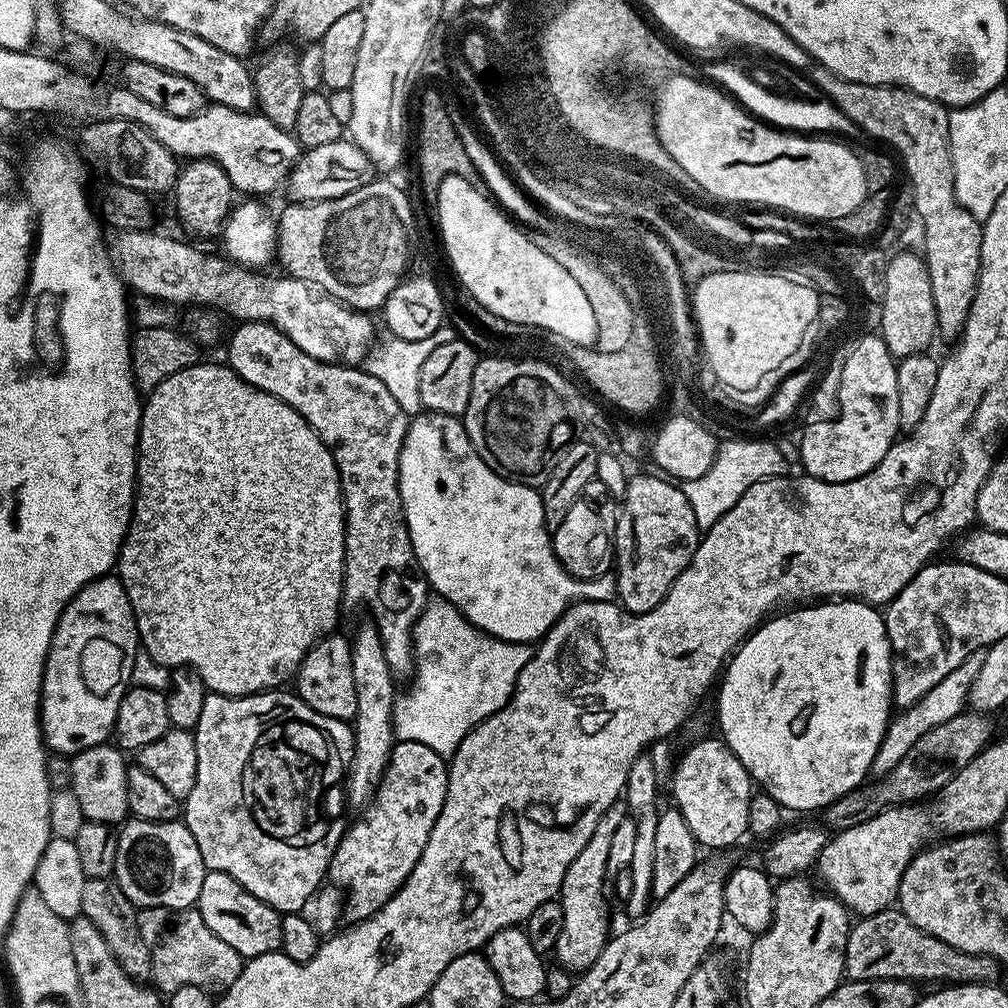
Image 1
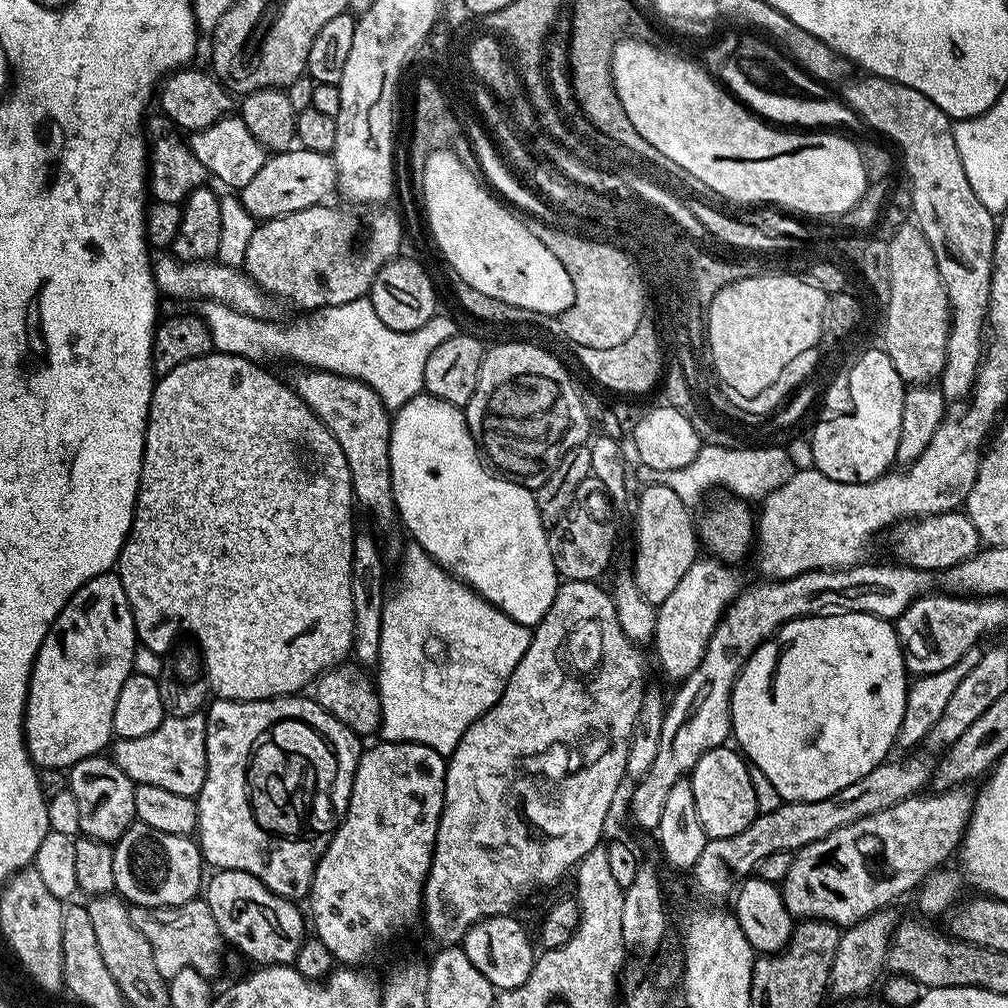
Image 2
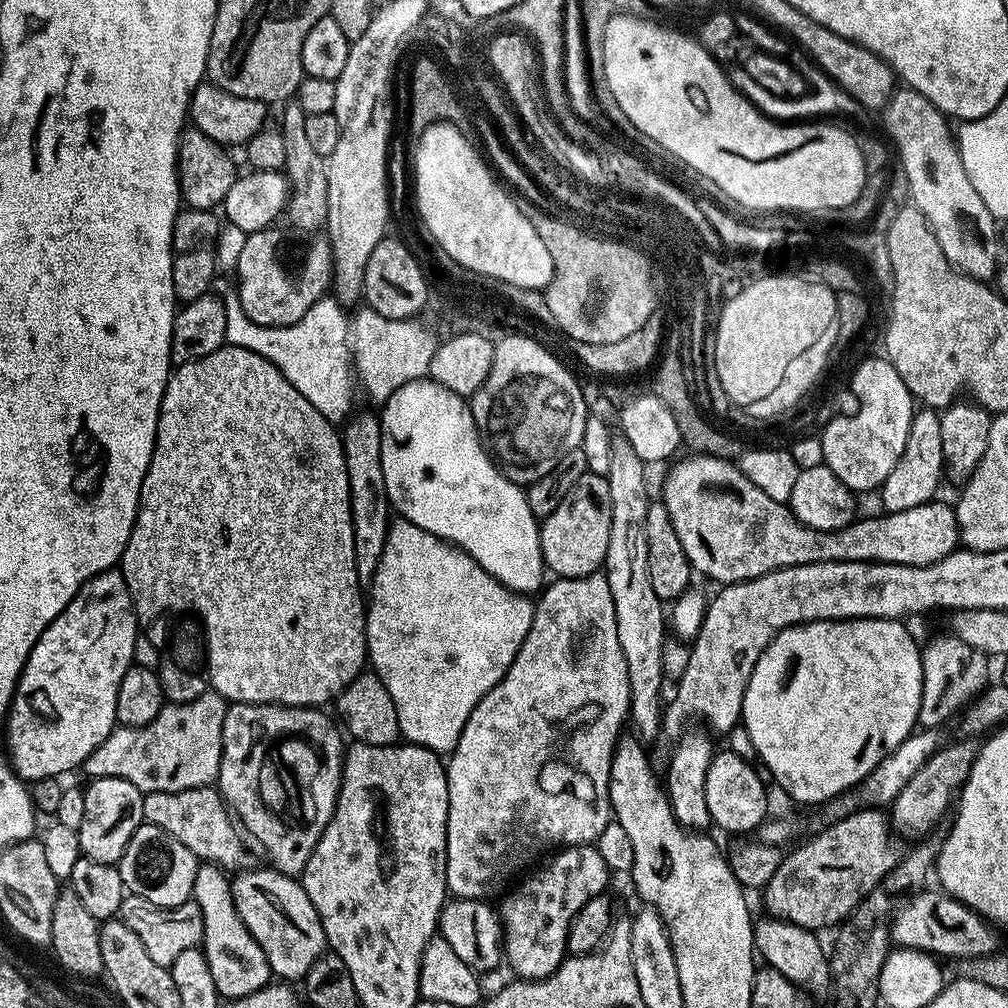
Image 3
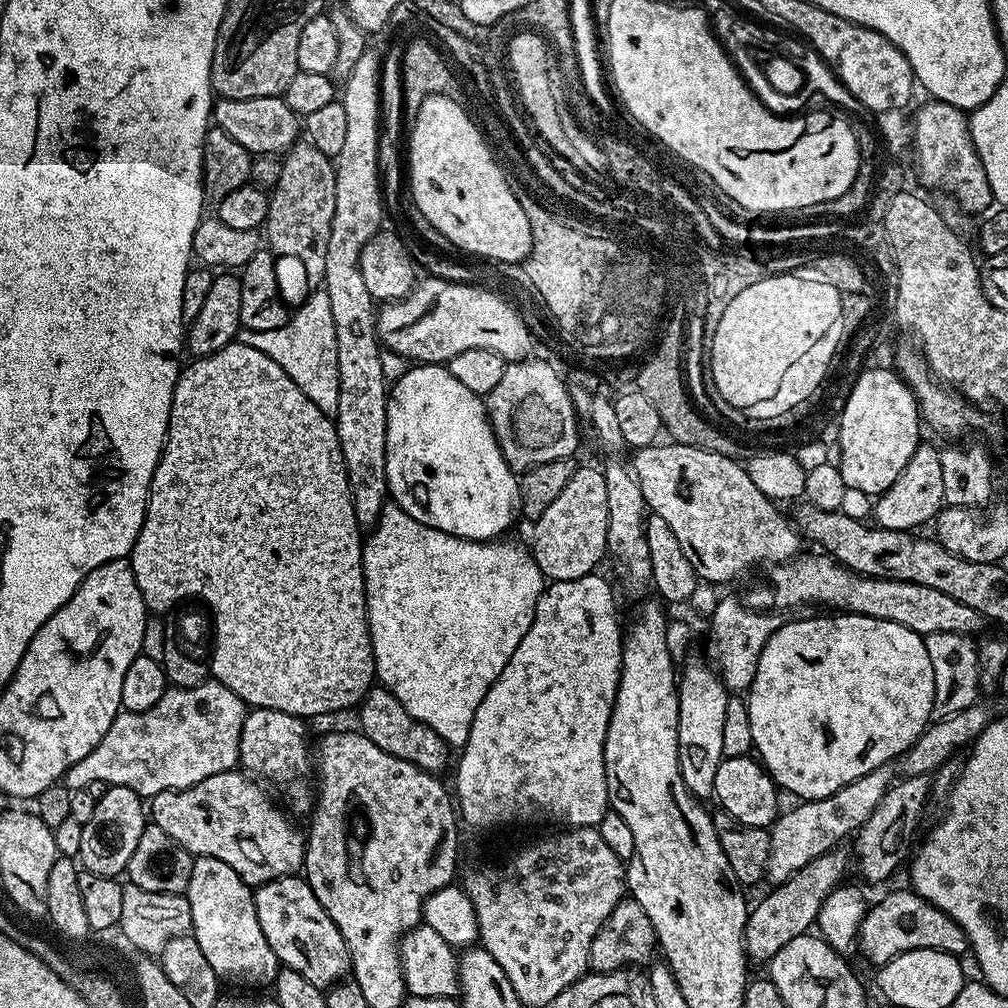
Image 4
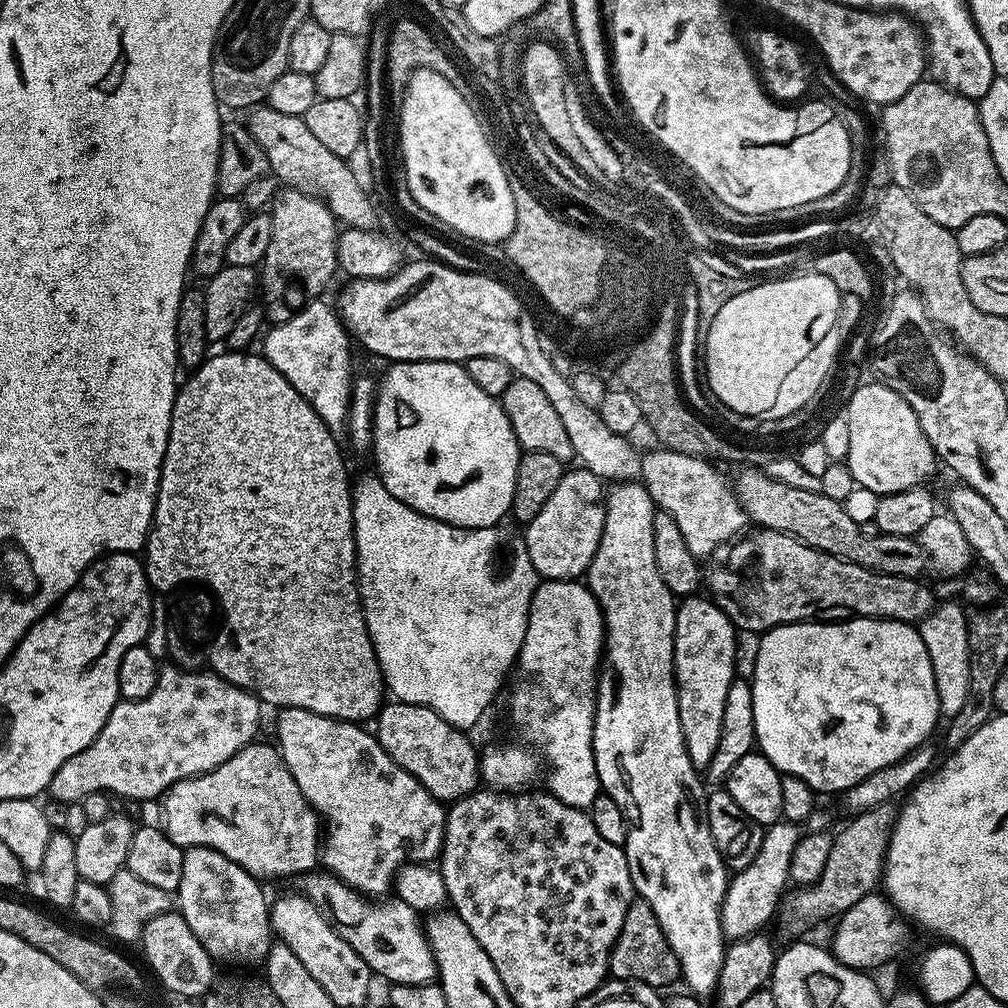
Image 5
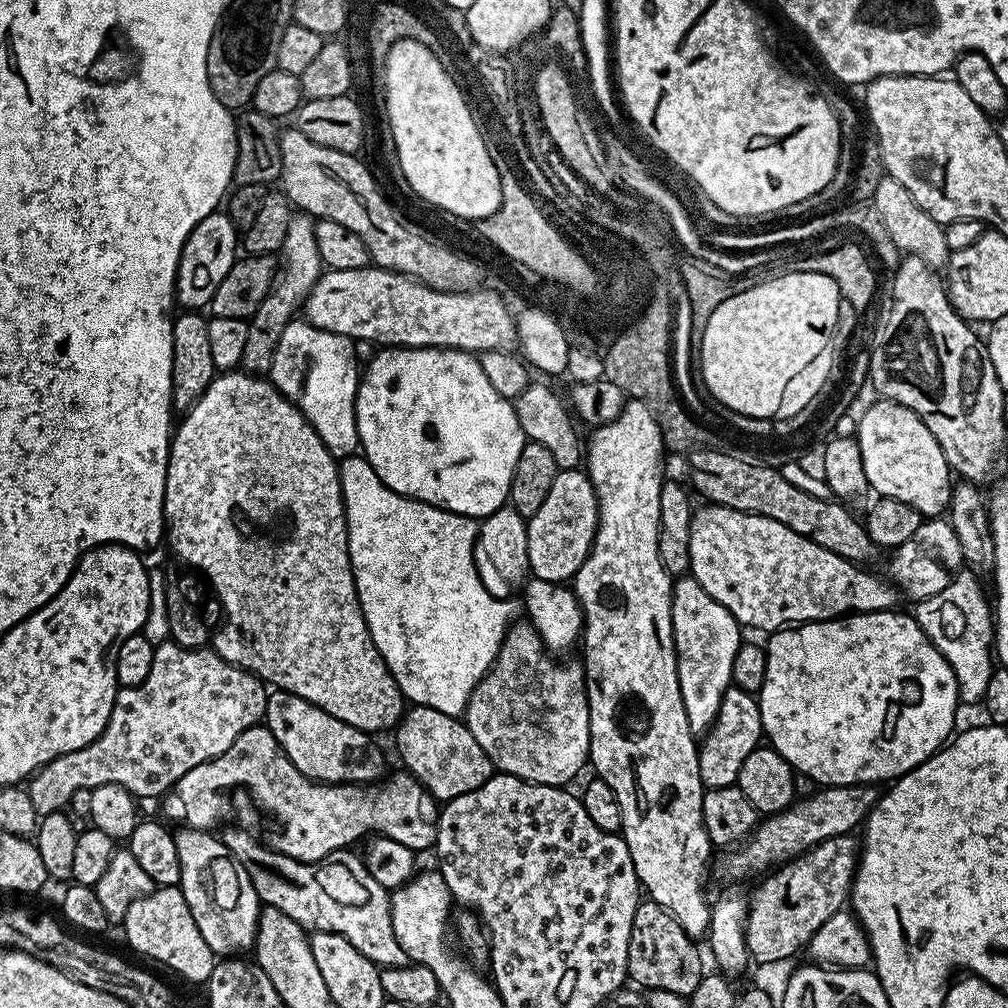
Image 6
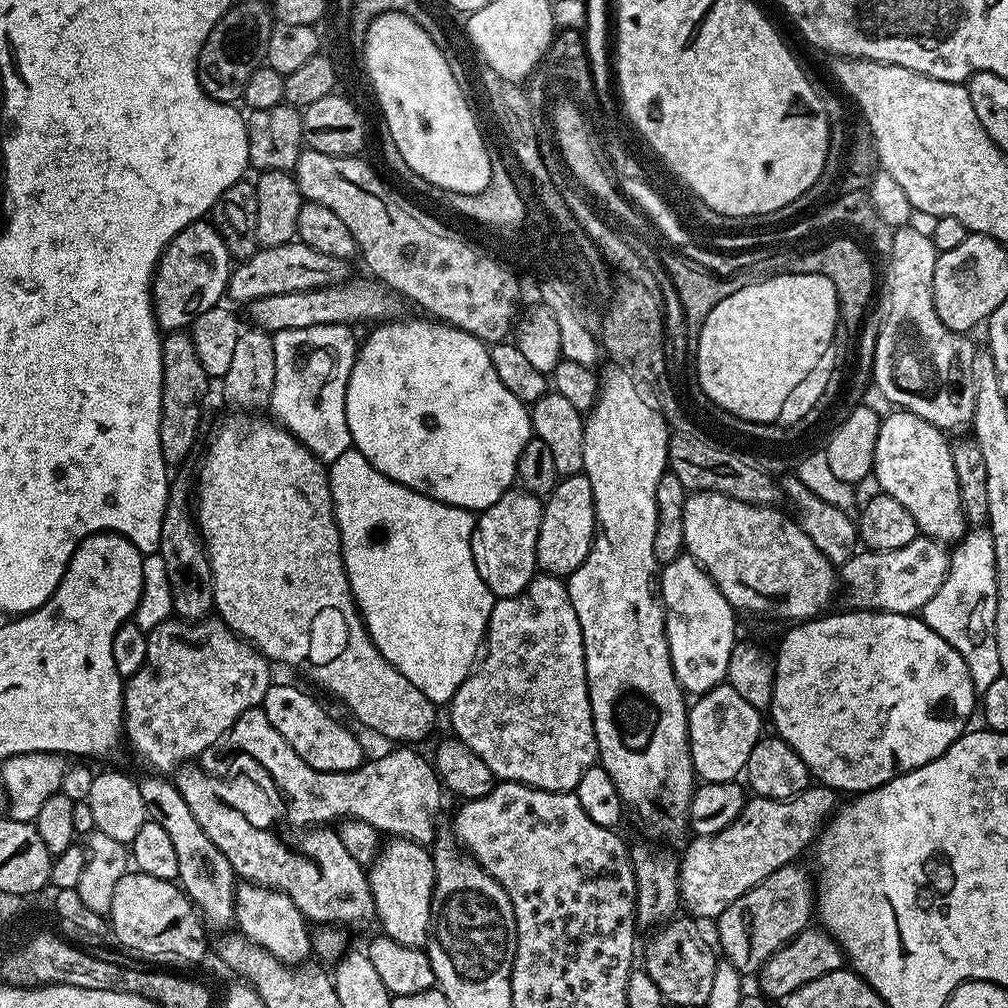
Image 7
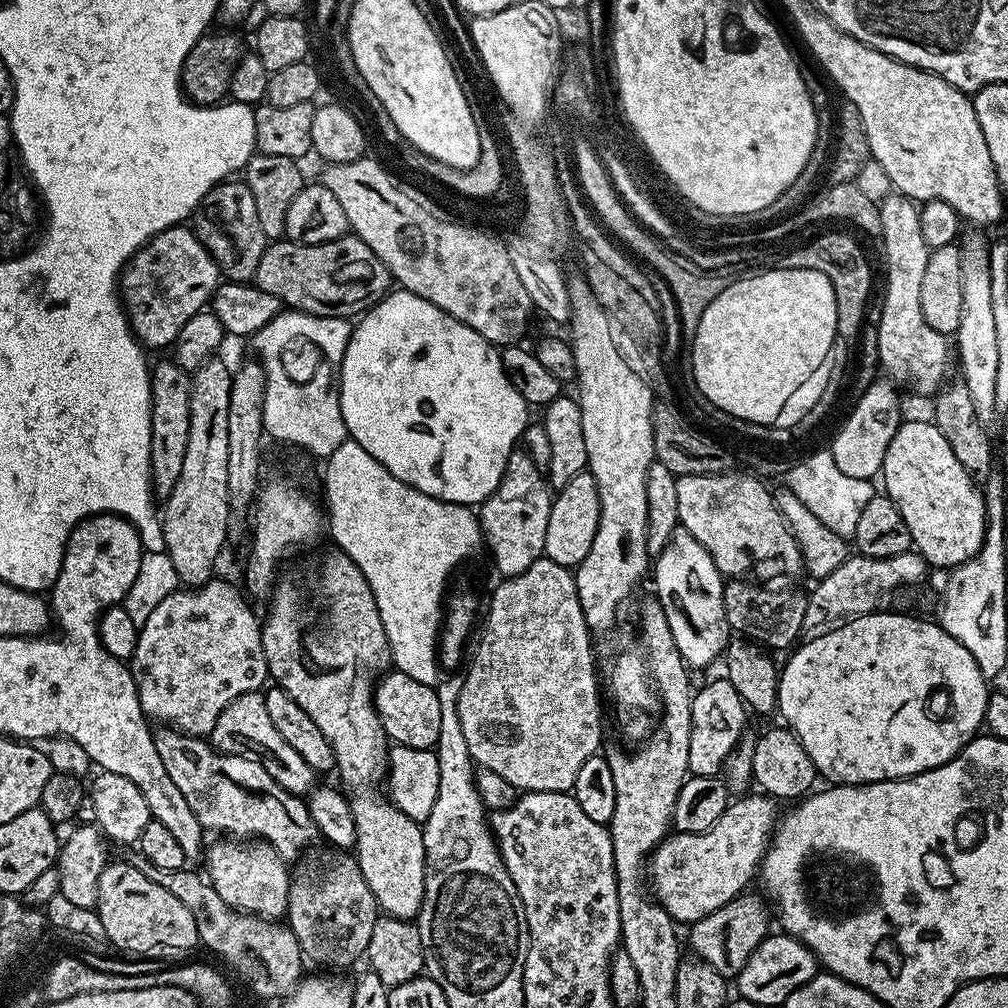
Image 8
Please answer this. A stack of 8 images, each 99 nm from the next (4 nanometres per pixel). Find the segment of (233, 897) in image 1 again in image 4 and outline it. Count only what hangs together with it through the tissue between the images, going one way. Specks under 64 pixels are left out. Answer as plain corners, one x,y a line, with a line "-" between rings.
299,875
279,876
268,884
259,885
255,889
256,913
262,926
262,934
266,934
266,942
270,942
270,950
274,950
277,961
283,967
302,974
311,984
324,990
347,977
350,972
348,947
330,914
314,898
314,890
310,890
307,880

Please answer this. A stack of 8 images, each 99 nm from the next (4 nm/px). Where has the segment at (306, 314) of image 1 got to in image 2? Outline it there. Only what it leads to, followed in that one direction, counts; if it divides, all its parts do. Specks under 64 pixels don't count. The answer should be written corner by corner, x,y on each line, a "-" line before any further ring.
160,254
155,257
152,275
156,278
157,289
176,300
217,300
226,302
234,310
242,314
250,314
259,320
272,320
275,317
278,301
275,296
268,295
259,288
248,273
239,267
231,268
228,264
216,264
215,259
199,260
198,262
182,262
171,254

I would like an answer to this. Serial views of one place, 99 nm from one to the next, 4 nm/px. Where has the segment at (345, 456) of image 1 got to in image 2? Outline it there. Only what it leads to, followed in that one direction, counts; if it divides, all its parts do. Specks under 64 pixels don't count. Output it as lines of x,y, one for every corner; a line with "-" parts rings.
300,370
294,381
296,393
310,410
328,427
330,434
346,454
346,466
352,475
352,495
372,516
384,520
397,515
392,475
390,474
390,434
392,416
384,399
368,384
333,372

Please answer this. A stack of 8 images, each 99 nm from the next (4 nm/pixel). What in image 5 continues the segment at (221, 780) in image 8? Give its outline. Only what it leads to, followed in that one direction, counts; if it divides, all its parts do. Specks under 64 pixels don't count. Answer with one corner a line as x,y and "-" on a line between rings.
313,870
299,877
299,891
328,919
340,937
366,962
377,977
389,985
418,986
437,979
436,959
428,944
425,929
418,913
397,898
377,902
343,884
327,870

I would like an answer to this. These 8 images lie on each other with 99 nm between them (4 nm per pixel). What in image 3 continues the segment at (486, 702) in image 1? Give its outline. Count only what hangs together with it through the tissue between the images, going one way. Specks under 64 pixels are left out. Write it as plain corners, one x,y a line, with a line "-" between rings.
403,518
393,519
388,525
386,546
382,546
382,558
378,562
378,570
370,581
370,599
366,604
366,638
368,639
368,664
371,671
390,690
390,698
394,702
394,710
398,718
401,737
409,744
419,744
437,754
451,754
458,746
458,738
462,738
462,730
480,699
507,674
508,668
514,662
522,642
532,625
534,604
527,595
512,592
505,584
500,584
470,554
448,541
422,530
422,526
414,526
414,522

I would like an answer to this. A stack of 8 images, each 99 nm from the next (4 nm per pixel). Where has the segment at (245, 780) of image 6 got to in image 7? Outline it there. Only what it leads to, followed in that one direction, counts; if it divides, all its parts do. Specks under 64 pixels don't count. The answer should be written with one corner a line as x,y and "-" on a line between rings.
263,707
251,708
242,713
234,722
234,726
230,726
226,740
227,743
232,743
234,751
249,756
258,767
264,768
266,775
272,776
277,790
284,795
284,800
288,803
289,818
300,824
299,826
328,826
342,820
361,820
374,826
381,834
389,832
389,837
412,840
415,844
428,846
437,839
436,811
440,808
442,785
433,761
429,757
427,760
422,753
415,752
412,749
415,747
393,747
396,748
393,752
388,752
377,760
365,759
364,763
349,772
314,770
314,766
302,762
302,758
294,754
294,746
290,746
290,742
286,742
286,738
282,738
282,734
278,734
274,726
270,726
270,718
266,718

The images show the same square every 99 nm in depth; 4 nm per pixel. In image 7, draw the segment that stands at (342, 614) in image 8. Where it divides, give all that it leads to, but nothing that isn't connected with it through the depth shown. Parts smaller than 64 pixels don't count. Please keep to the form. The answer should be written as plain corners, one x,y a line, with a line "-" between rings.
389,839
379,849
367,873
376,907
375,919
380,920
384,927
381,928
383,935
402,942
404,946
424,948
428,943
428,923
434,890
434,862
431,851
425,845
415,844
412,840

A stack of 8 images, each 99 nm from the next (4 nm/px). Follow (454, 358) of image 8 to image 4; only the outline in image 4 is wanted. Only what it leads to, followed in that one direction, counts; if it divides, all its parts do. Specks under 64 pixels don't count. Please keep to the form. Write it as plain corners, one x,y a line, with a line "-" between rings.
417,363
409,372
404,372
396,380
396,385
391,385
388,394
388,413
386,414
386,478
388,479
388,491
391,499
410,518
418,518
431,528
442,530
446,534
461,536
464,540
491,541
499,532
504,532
512,524
512,519
517,519
518,505
520,503
520,486
517,473
504,460
504,455
500,449
500,443
496,441
496,436
492,433
492,424
488,421
488,409
485,401
474,394
474,390
466,390
454,374
450,374
448,367
442,364
421,364

